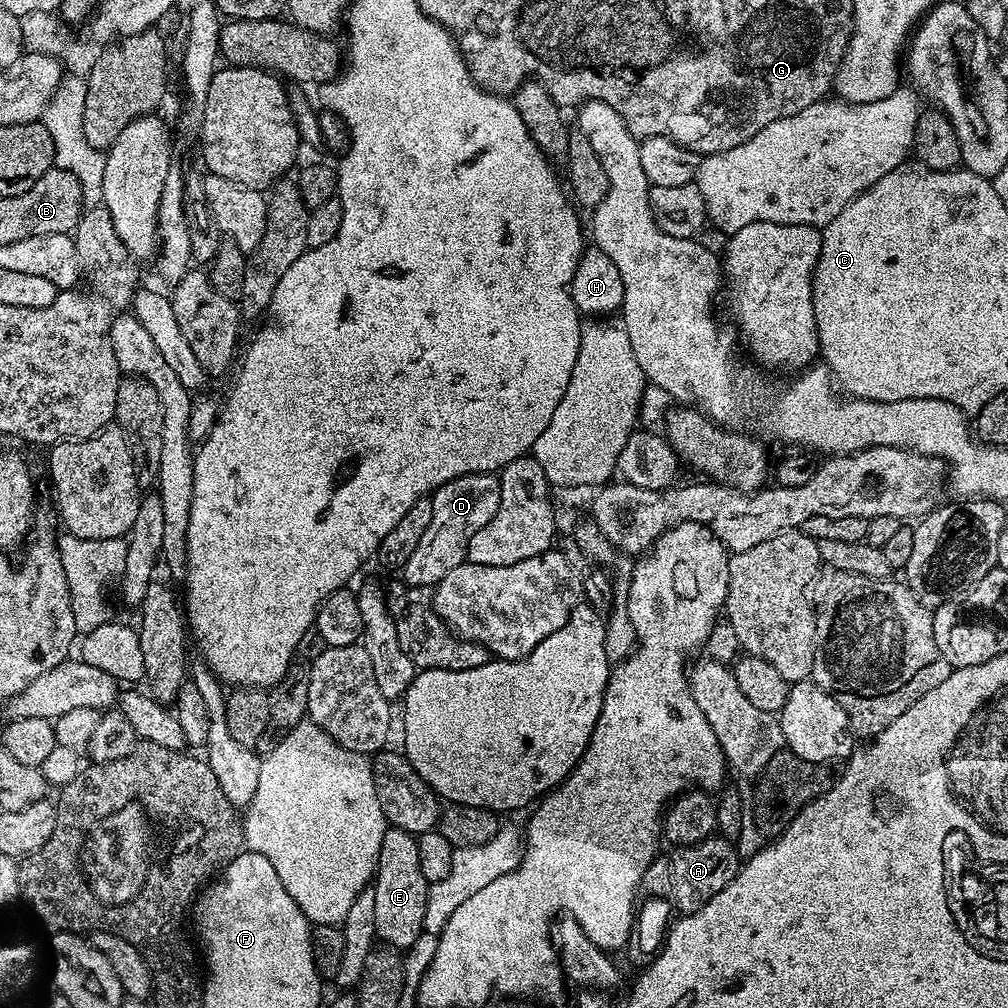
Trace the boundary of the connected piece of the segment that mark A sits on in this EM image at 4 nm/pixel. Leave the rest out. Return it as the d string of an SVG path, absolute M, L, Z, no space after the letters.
M719 834L706 837L697 844L685 844L675 849L670 856L670 878L667 880L670 899L675 911L680 914L697 912L714 894L718 894L738 874L742 856L736 853L737 845Z

